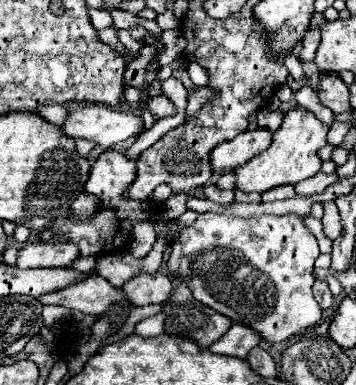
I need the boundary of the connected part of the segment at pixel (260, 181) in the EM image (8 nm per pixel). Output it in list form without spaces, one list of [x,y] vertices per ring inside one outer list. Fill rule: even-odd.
[[[292,106],[284,114],[284,122],[280,130],[274,132],[270,148],[254,156],[242,168],[234,170],[238,174],[236,188],[244,192],[264,192],[282,184],[298,184],[300,180],[314,176],[322,168],[322,158],[316,152],[328,144],[326,134],[328,134],[328,126],[320,122],[314,116],[314,112],[310,112],[304,106]]]

